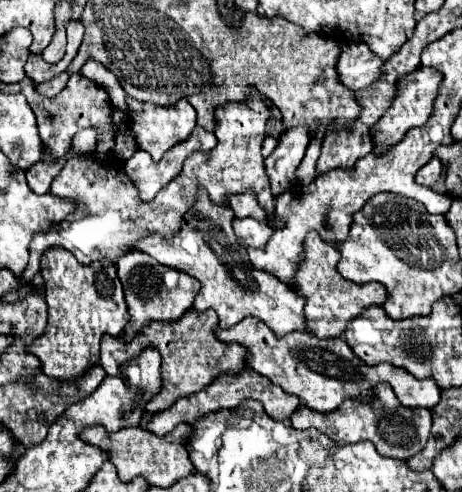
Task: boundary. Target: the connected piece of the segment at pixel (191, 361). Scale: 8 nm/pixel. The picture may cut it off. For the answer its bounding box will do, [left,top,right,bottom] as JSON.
[100,308,246,414]

